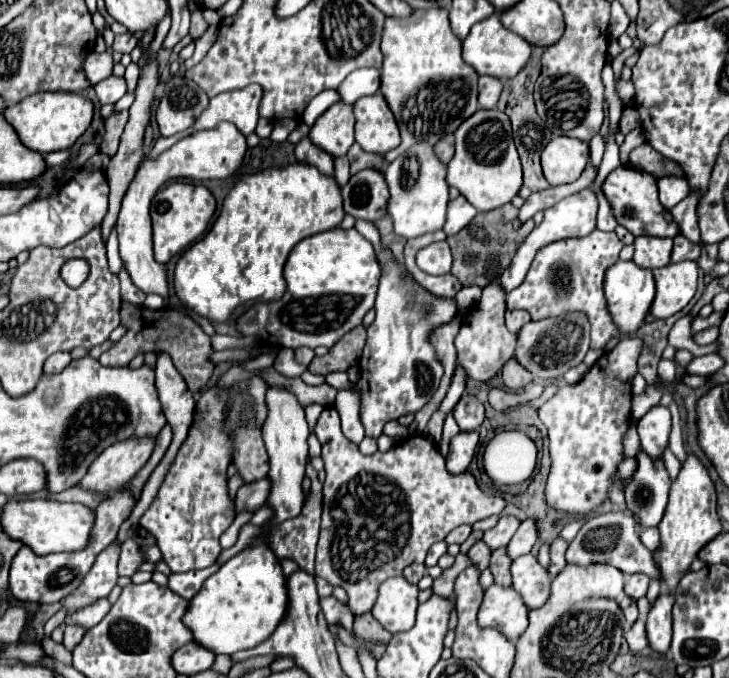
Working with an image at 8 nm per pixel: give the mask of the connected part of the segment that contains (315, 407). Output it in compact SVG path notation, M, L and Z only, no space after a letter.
M310 404L310 406L306 406L306 420L308 420L308 426L310 426L310 432L312 432L312 434L314 434L314 426L316 426L318 416L320 416L322 410L324 410L324 406L320 406L320 404Z

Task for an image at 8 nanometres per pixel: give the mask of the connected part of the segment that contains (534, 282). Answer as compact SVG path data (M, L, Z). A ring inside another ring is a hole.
M594 230L582 238L564 238L550 242L538 250L526 280L506 296L508 310L528 310L532 320L560 316L564 312L582 310L588 314L592 326L592 348L604 348L612 336L618 336L618 330L608 314L604 298L604 276L606 270L618 262L622 250L622 240L616 232Z

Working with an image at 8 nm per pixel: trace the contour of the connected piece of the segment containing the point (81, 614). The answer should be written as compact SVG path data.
M99 599L90 606L87 606L71 616L65 618L66 625L80 625L87 629L94 627L109 612L111 603L107 600Z

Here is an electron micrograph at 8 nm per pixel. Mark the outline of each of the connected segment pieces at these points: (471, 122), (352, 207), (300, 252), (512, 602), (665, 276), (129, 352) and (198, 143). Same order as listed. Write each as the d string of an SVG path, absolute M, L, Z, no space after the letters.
M478 108L470 118L460 124L460 128L454 132L454 138L456 154L448 164L446 182L458 188L460 194L466 196L466 200L476 206L478 212L488 212L510 202L522 186L522 168L508 116L498 108Z
M364 168L354 174L342 188L344 212L354 218L376 222L386 216L388 196L390 194L384 174L380 170Z
M334 228L328 232L320 232L304 238L288 256L284 266L284 278L288 284L286 294L274 302L254 304L238 318L238 332L242 336L258 336L260 342L278 348L318 348L318 346L334 346L346 332L362 324L362 318L368 310L374 308L376 290L378 290L378 262L372 250L372 244L358 234L354 228Z
M492 584L484 592L484 600L478 610L480 628L496 628L510 642L516 642L528 626L528 608L512 588Z
M678 262L654 270L656 280L656 298L650 312L656 318L670 318L680 312L696 294L698 284L698 264L696 262Z
M122 302L120 316L122 316L122 326L126 326L126 334L122 336L120 342L116 342L110 350L106 350L100 356L102 366L128 366L136 354L164 352L174 360L174 366L178 368L178 372L184 374L184 380L190 392L200 392L200 388L210 380L214 372L214 362L212 362L214 348L210 346L210 336L206 336L200 324L188 318L184 310L174 310L174 308L150 310L146 306Z
M222 122L220 126L204 132L194 132L180 142L176 142L170 150L162 152L156 160L142 160L130 188L124 194L122 208L118 214L118 242L120 256L130 272L132 282L144 290L146 294L156 292L160 296L168 296L166 284L166 268L154 260L152 254L152 224L150 224L150 202L156 190L170 178L190 178L190 180L224 180L230 178L242 164L244 154L248 150L246 136L236 130L236 126Z

